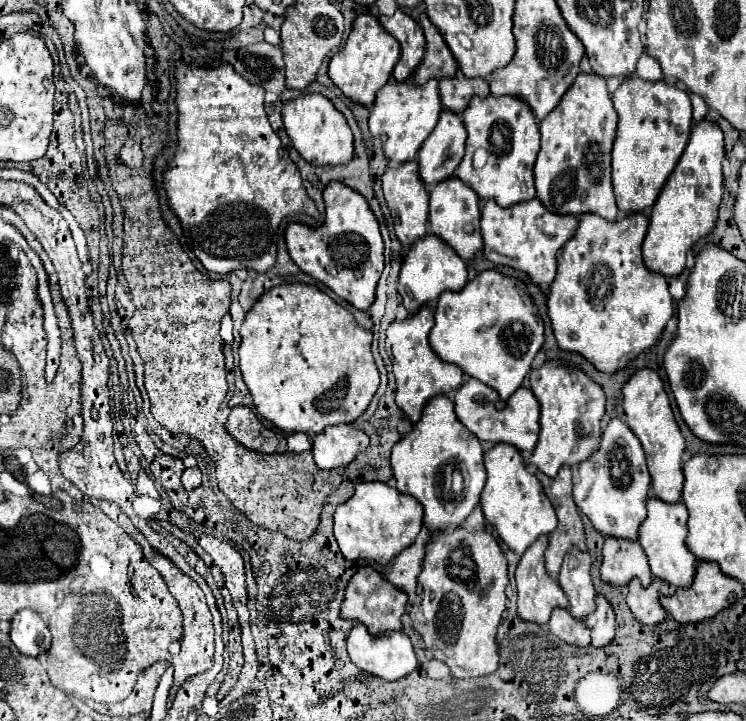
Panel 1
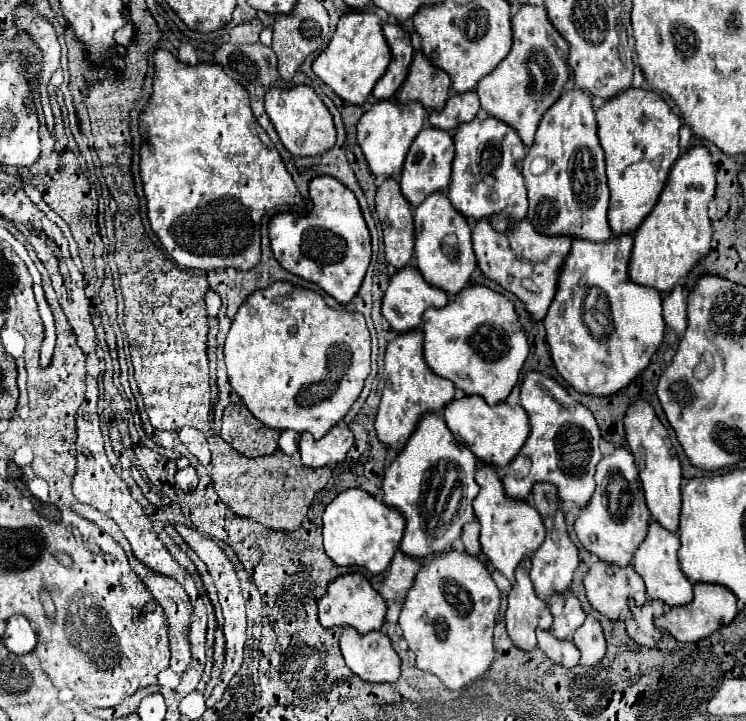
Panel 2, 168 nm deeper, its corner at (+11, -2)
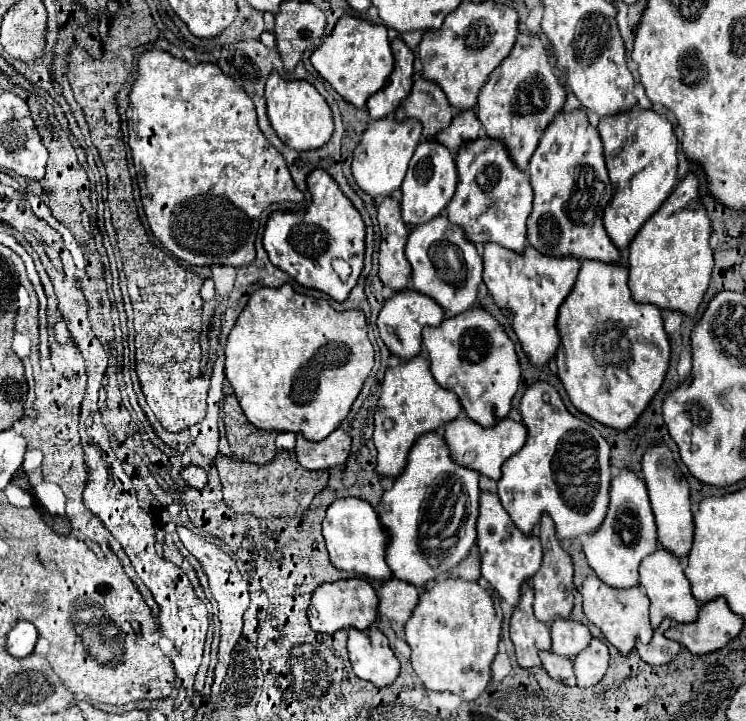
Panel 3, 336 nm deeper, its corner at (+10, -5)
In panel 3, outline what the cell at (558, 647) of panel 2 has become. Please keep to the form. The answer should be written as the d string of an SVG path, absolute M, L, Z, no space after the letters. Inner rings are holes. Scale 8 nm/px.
M546 651L546 653L540 653L540 661L542 661L542 667L546 669L546 673L554 681L560 681L560 683L564 683L568 687L576 685L576 677L574 677L574 669L572 669L572 661L570 659L558 657L556 653Z

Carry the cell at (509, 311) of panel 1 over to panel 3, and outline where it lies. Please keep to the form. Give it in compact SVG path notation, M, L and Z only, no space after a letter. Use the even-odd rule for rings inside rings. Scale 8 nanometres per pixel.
M476 307L458 317L444 319L438 327L426 327L422 331L422 343L428 351L434 379L444 389L456 393L468 419L482 427L494 427L496 419L508 415L520 383L520 363L514 343L492 315Z

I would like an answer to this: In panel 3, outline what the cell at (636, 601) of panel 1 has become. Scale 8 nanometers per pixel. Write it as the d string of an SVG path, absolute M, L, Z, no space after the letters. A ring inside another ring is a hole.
M664 621L656 631L654 637L648 645L636 645L638 655L642 657L642 661L650 663L650 665L668 665L682 649L682 645L670 641L664 637L664 631L670 629L670 621Z

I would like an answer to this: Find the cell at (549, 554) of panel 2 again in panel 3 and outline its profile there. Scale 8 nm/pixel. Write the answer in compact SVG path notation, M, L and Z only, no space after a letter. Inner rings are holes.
M544 515L540 521L540 543L542 543L542 551L544 551L544 561L538 569L538 573L532 577L532 587L536 593L534 599L534 617L538 621L544 623L552 623L556 617L562 619L570 619L572 615L572 607L574 607L574 585L572 585L572 575L574 575L574 567L572 567L572 559L570 555L560 547L558 539L556 539L556 529L554 529L554 521Z

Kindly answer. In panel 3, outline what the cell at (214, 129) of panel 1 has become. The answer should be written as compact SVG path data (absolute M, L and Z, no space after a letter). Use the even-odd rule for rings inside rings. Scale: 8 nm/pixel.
M148 51L138 59L138 77L136 83L132 85L130 93L128 93L128 109L126 109L126 117L128 117L128 145L132 149L132 159L138 171L138 187L140 187L140 195L142 195L142 205L144 205L144 213L148 217L150 229L152 233L158 237L158 241L162 243L162 247L174 255L180 261L186 261L190 265L232 265L232 267L242 267L242 265L250 265L250 261L254 261L254 239L256 239L256 231L258 231L258 221L260 215L266 207L270 207L272 203L280 203L280 201L296 201L302 203L304 195L298 191L298 187L294 185L290 171L286 167L284 157L276 151L276 147L262 135L258 123L256 123L256 109L254 103L250 101L250 97L246 95L246 91L242 91L238 87L238 83L230 77L226 77L218 65L214 63L198 63L192 65L184 59L176 59L172 55L168 55L166 51Z

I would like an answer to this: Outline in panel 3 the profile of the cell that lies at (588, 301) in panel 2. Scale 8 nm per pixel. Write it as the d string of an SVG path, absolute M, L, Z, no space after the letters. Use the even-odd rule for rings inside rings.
M582 261L578 279L558 313L558 331L562 345L556 355L558 377L572 405L594 421L612 429L630 429L662 387L668 361L670 341L656 305L638 305L628 289L628 271L620 265L602 265L602 261Z

